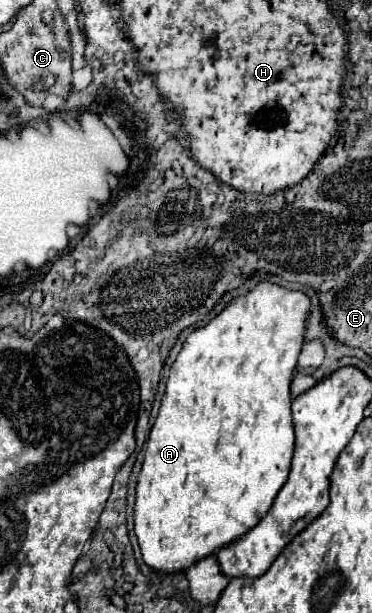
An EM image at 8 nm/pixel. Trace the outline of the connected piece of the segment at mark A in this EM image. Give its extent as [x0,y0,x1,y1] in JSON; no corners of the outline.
[135,281,311,573]

